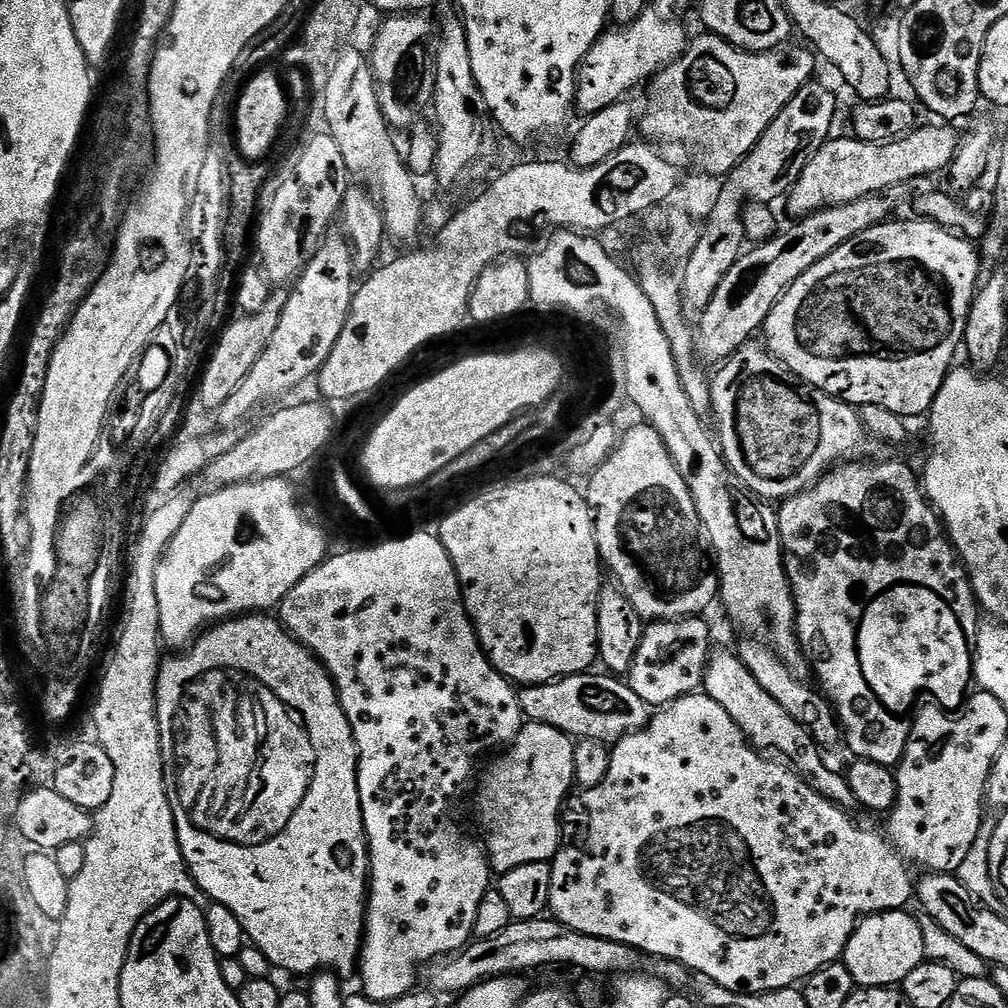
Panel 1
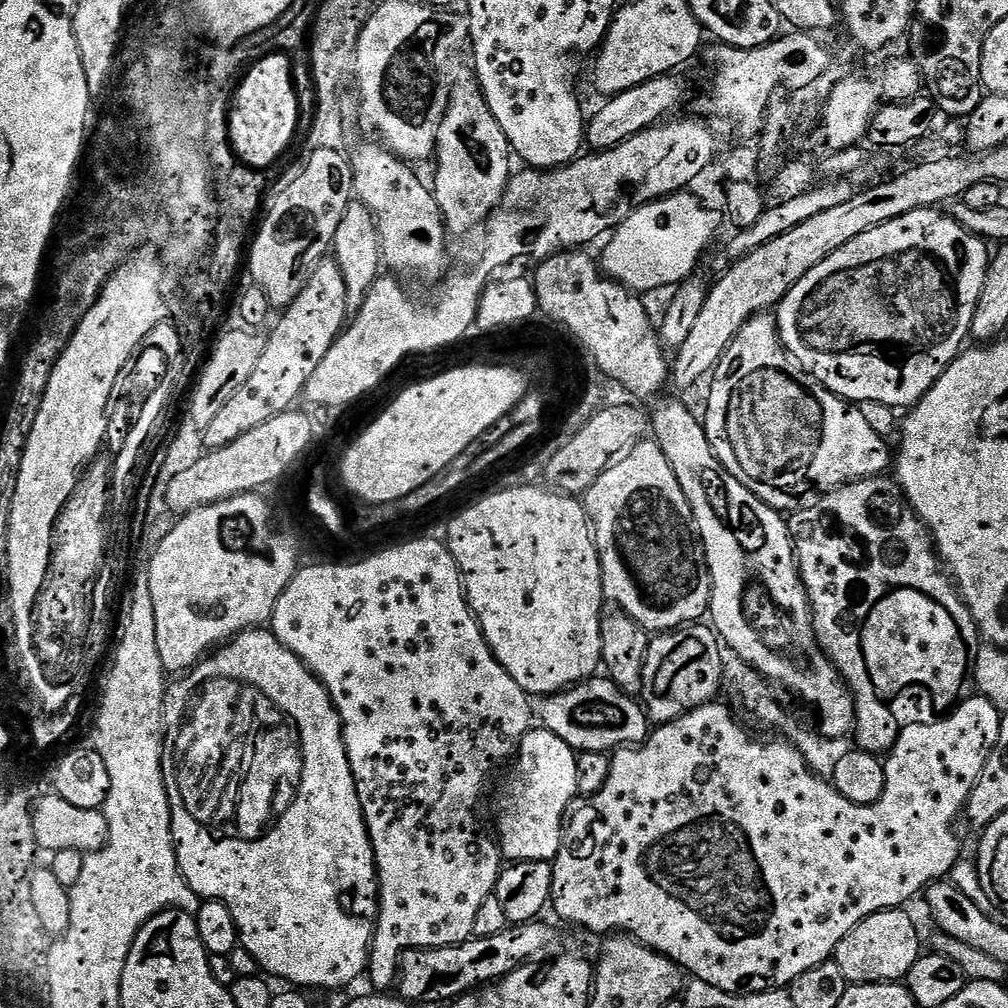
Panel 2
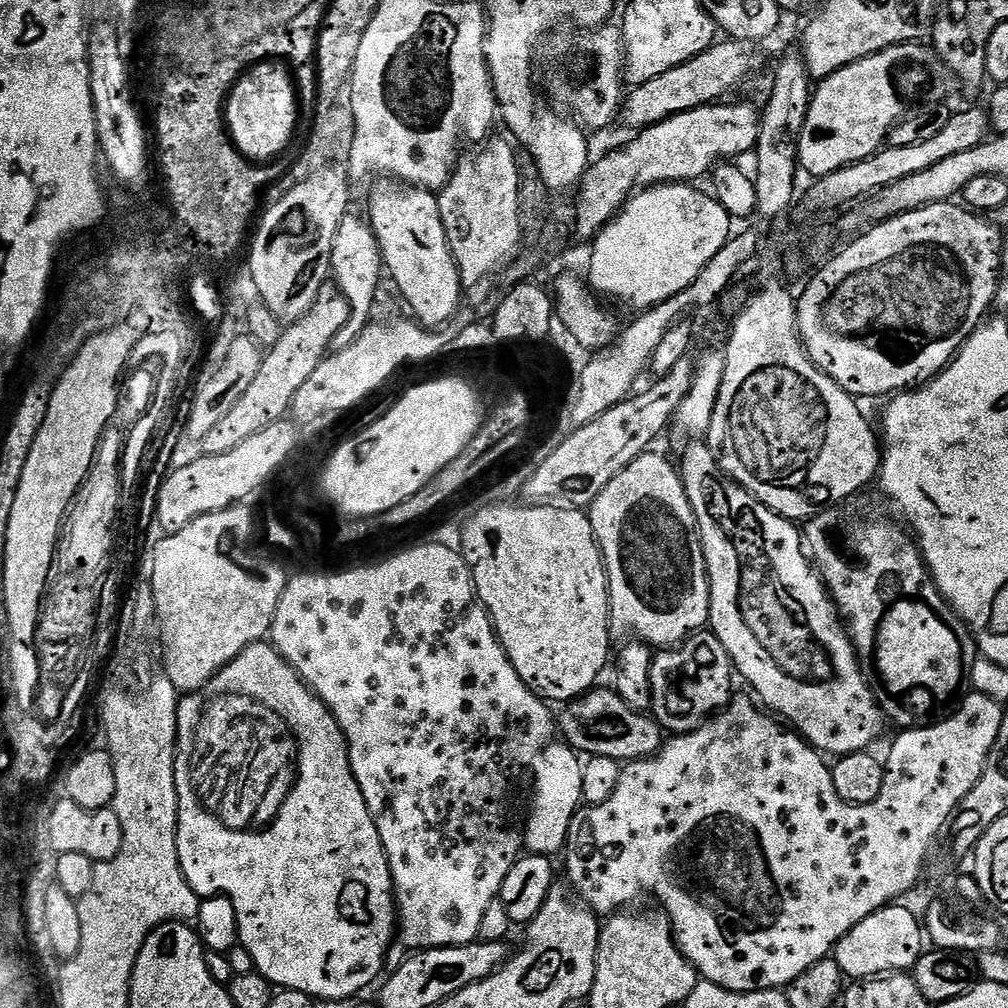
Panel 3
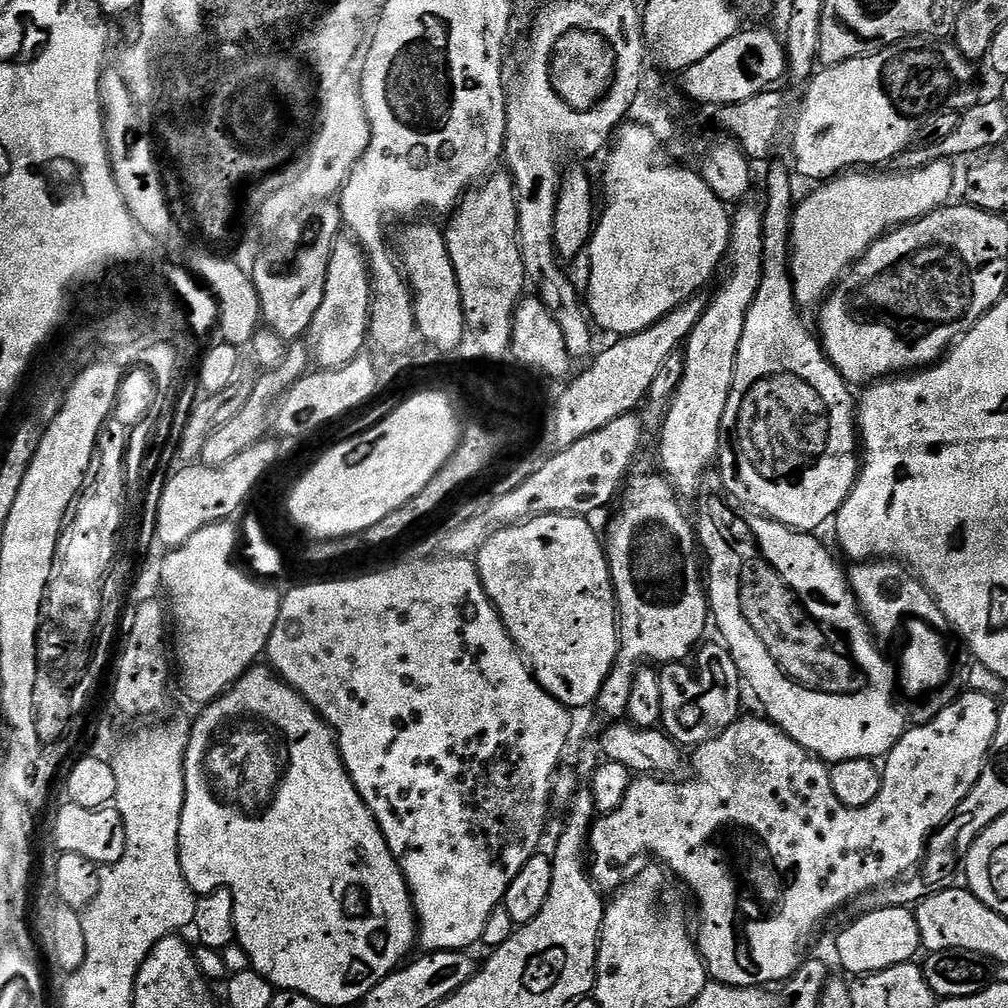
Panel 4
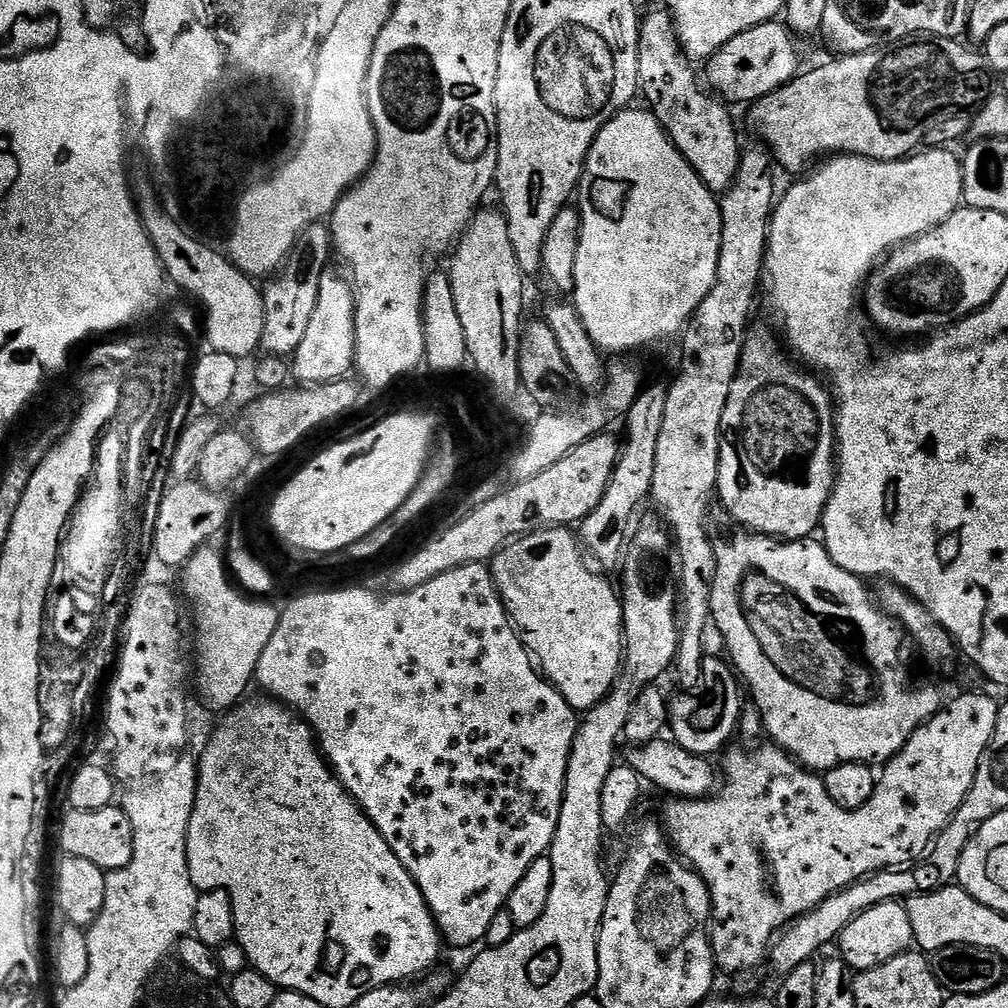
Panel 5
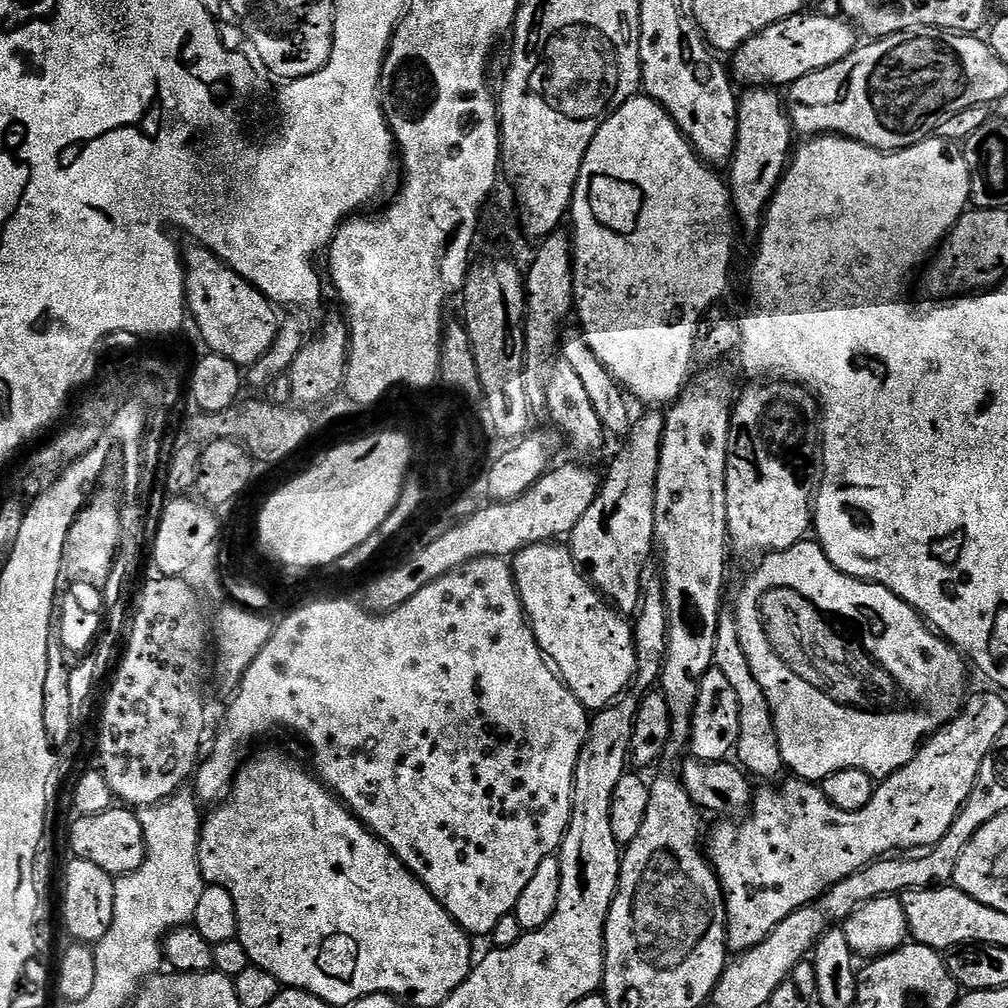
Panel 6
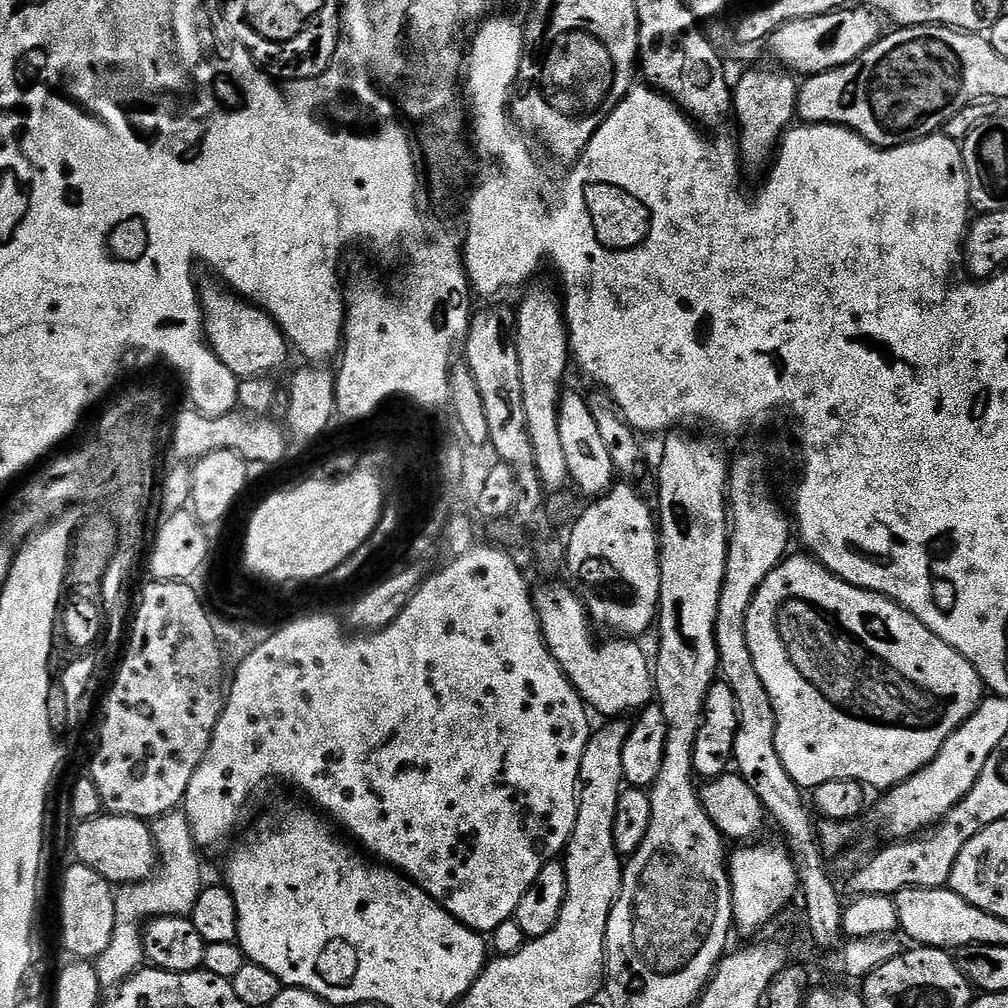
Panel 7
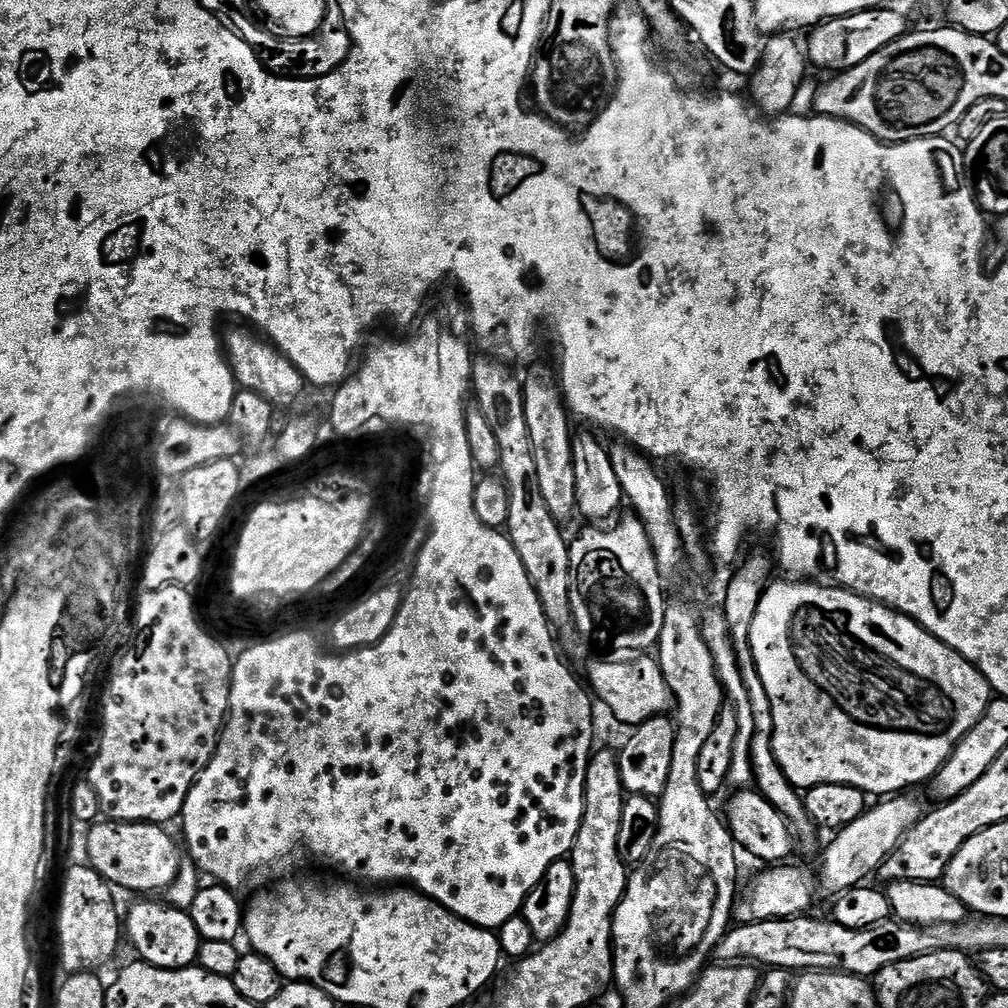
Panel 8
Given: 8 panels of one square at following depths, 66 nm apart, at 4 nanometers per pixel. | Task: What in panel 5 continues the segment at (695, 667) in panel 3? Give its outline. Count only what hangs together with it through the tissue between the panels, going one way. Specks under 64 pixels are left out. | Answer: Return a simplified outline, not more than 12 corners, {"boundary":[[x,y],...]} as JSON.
{"boundary":[[705,655],[701,696],[670,700],[670,736],[712,758],[738,732],[741,681]]}

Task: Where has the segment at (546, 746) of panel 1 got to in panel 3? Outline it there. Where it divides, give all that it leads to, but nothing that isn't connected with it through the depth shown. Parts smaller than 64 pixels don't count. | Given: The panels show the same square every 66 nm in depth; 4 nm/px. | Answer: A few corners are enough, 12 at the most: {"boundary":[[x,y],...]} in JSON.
{"boundary":[[575,748],[540,753],[522,840],[552,858],[584,799]]}

